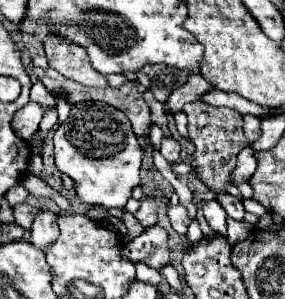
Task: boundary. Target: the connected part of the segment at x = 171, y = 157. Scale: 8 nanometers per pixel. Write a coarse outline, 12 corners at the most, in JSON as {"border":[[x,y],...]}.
{"border":[[173,137],[161,143],[161,155],[175,163],[181,157],[181,145]]}

